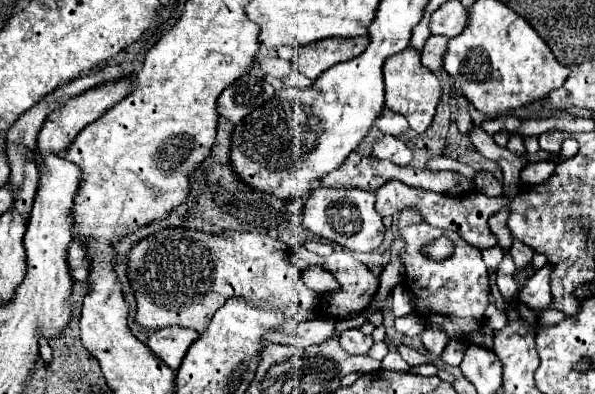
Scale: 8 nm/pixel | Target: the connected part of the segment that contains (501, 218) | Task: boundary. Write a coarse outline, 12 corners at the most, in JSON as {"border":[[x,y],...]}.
{"border":[[502,206],[488,220],[490,230],[498,236],[504,250],[512,242],[508,226],[510,206]]}

